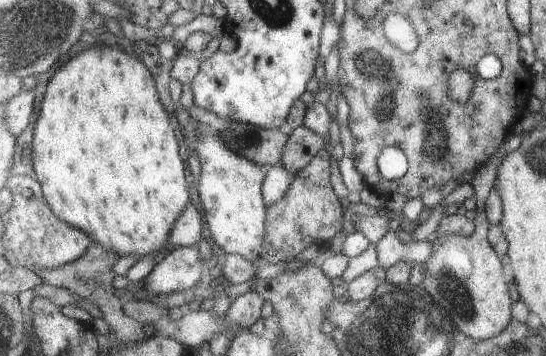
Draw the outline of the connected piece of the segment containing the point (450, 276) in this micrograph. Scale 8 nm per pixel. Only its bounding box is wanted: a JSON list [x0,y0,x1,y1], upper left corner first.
[422,153,514,340]

